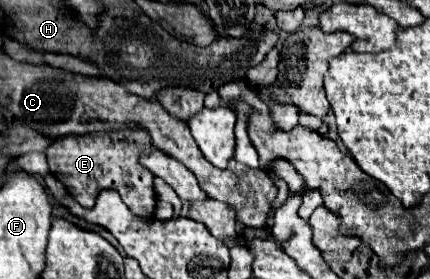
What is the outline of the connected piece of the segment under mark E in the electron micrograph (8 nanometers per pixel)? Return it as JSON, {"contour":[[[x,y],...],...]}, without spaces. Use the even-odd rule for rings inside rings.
{"contour":[[[142,128],[124,130],[118,134],[106,136],[66,136],[56,138],[48,150],[48,166],[50,172],[64,184],[64,188],[72,194],[72,198],[84,206],[92,208],[100,190],[116,190],[130,212],[134,212],[142,220],[152,220],[156,210],[156,192],[154,192],[154,176],[146,172],[140,164],[140,154],[150,152],[152,140],[150,134]]]}

